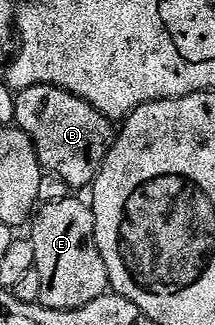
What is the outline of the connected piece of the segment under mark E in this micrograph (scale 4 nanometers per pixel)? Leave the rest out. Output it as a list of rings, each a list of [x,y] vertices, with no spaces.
[[[71,195],[60,203],[42,205],[32,221],[34,230],[28,233],[28,240],[32,242],[36,251],[34,269],[40,271],[40,301],[44,307],[53,309],[84,307],[84,303],[92,303],[92,299],[100,299],[110,289],[108,267],[104,267],[100,247],[94,238],[94,210],[87,202],[85,205],[84,202],[77,201],[76,197]]]

